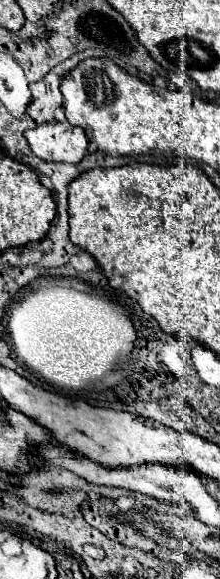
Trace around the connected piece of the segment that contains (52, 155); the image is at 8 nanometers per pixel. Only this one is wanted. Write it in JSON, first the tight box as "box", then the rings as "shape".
{"box":[25,121,89,163],"shape":[[[49,121],[39,127],[27,129],[25,139],[39,159],[63,163],[79,163],[85,157],[89,145],[85,131],[69,125],[67,121]]]}

